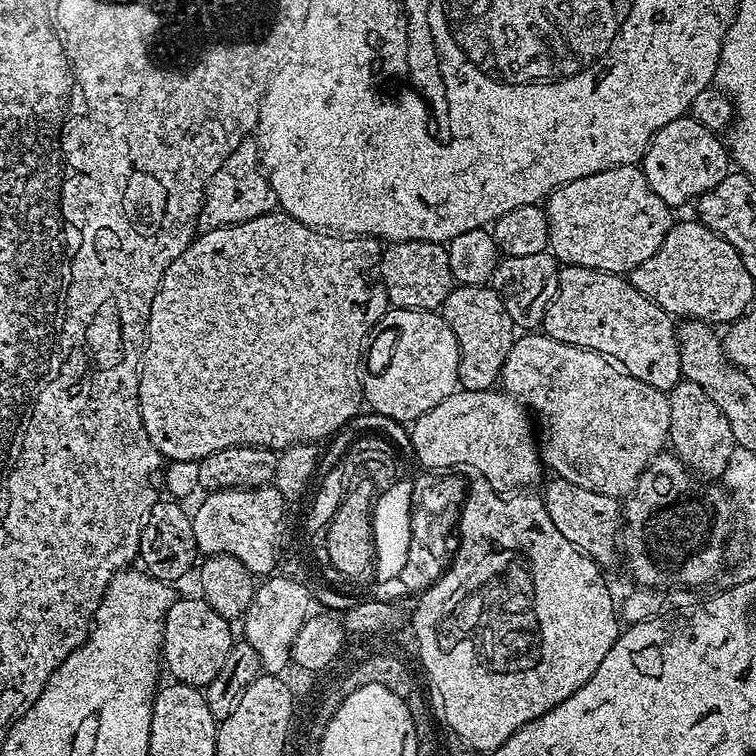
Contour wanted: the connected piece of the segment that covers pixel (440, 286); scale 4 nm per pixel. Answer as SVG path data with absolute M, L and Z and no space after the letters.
M407 240L397 244L389 243L380 253L380 281L384 283L388 303L392 308L409 308L415 312L443 309L446 298L454 287L447 247L444 244L422 242L421 240Z

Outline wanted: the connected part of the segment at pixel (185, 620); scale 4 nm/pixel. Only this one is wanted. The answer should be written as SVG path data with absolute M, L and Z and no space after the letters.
M177 598L170 606L164 619L164 639L162 641L162 664L173 681L189 684L201 690L214 682L218 670L226 662L234 643L233 625L218 610L214 610L202 598L184 600Z

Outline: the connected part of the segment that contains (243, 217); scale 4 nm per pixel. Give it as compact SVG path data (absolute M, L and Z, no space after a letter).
M255 139L243 140L214 170L214 178L204 191L204 205L200 208L200 218L198 221L201 229L221 228L230 226L238 222L250 222L250 218L258 218L267 212L275 212L278 208L278 201L274 190L268 185L267 175L261 171L260 145Z

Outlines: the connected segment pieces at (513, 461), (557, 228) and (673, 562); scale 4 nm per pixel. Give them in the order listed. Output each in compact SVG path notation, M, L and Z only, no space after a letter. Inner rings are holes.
M457 390L454 394L450 394L450 398L446 398L442 402L438 402L438 406L434 406L434 410L426 410L426 414L422 414L418 419L411 421L410 428L412 428L412 452L416 455L416 460L421 464L421 469L424 470L456 470L459 469L459 464L464 468L473 468L476 471L475 475L483 480L485 484L497 490L528 490L533 486L539 485L540 468L542 469L542 452L538 447L538 436L532 433L534 429L533 421L530 419L530 413L523 404L514 396L508 395L503 390L489 390L487 392L466 392Z
M619 164L617 168L602 170L586 178L578 178L558 190L546 201L548 213L548 251L561 265L582 266L599 272L627 274L633 272L646 258L650 258L662 246L666 234L674 223L673 209L668 207L646 182L643 167L634 164Z
M671 451L661 452L659 456L654 457L652 463L638 478L634 490L622 504L622 560L628 563L629 574L637 580L635 583L642 588L658 588L661 590L669 590L668 588L700 588L703 584L710 583L719 574L720 567L724 564L724 543L732 536L732 512L734 516L734 505L729 493L719 483L709 482L707 479L701 478Z

